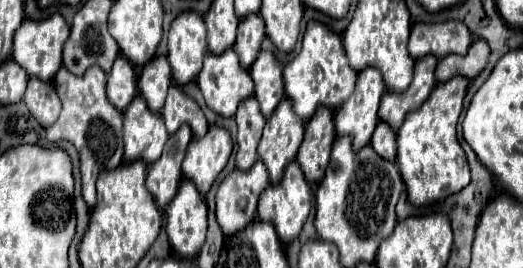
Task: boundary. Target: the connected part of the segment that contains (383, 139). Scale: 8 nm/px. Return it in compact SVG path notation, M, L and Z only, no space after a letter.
M387 122L377 124L371 138L371 146L379 156L395 160L395 132L391 130L391 126L387 126Z

